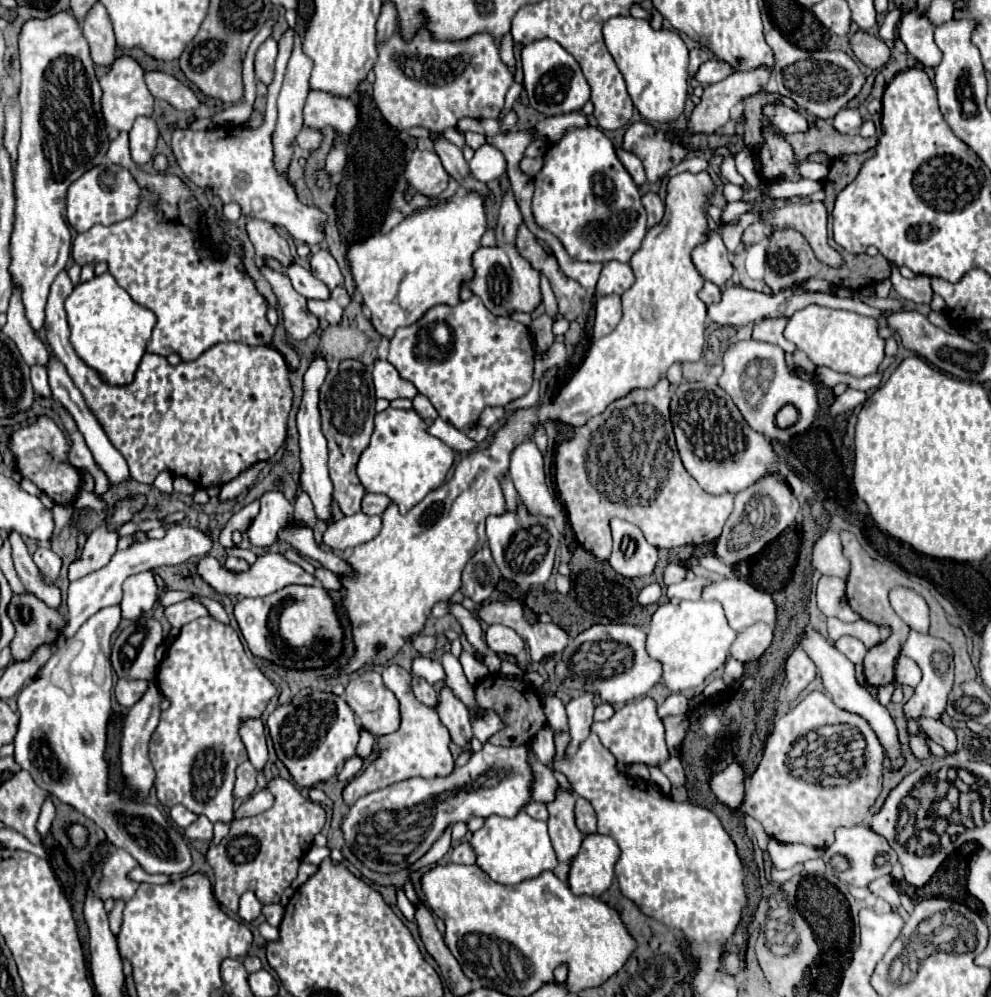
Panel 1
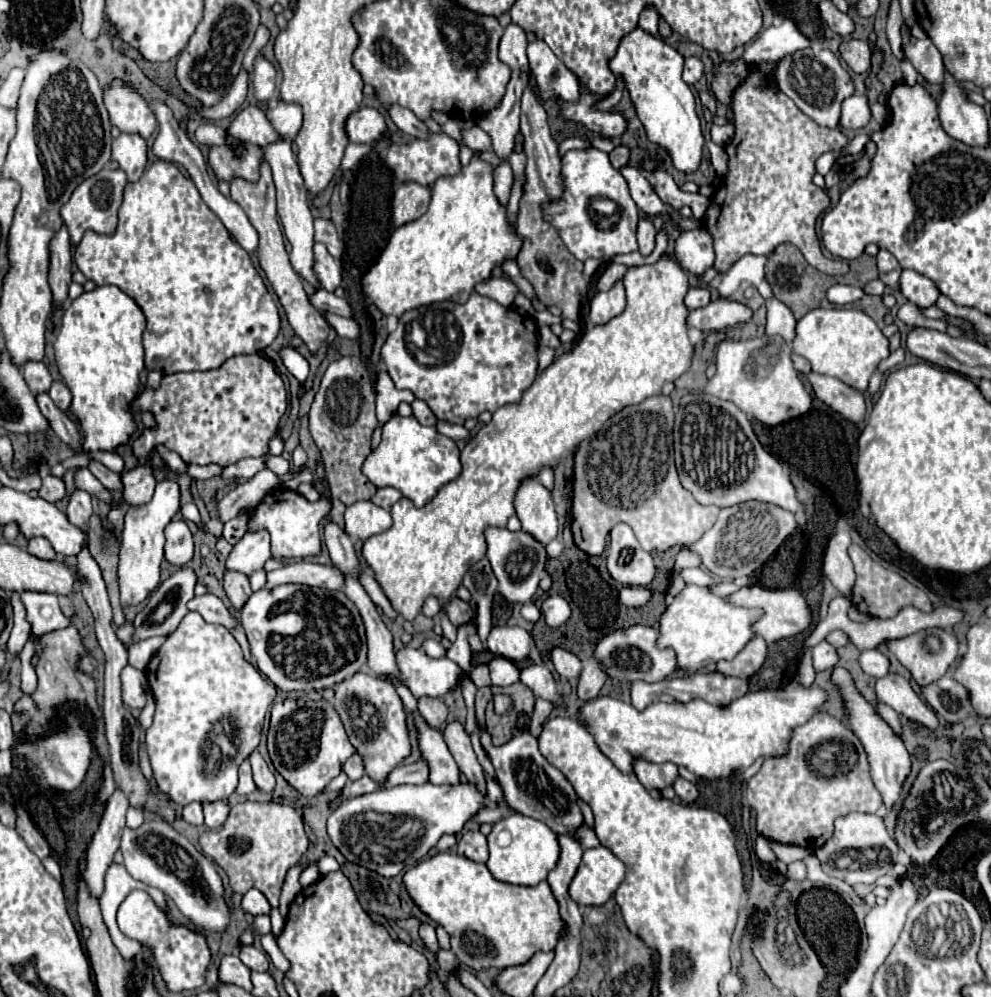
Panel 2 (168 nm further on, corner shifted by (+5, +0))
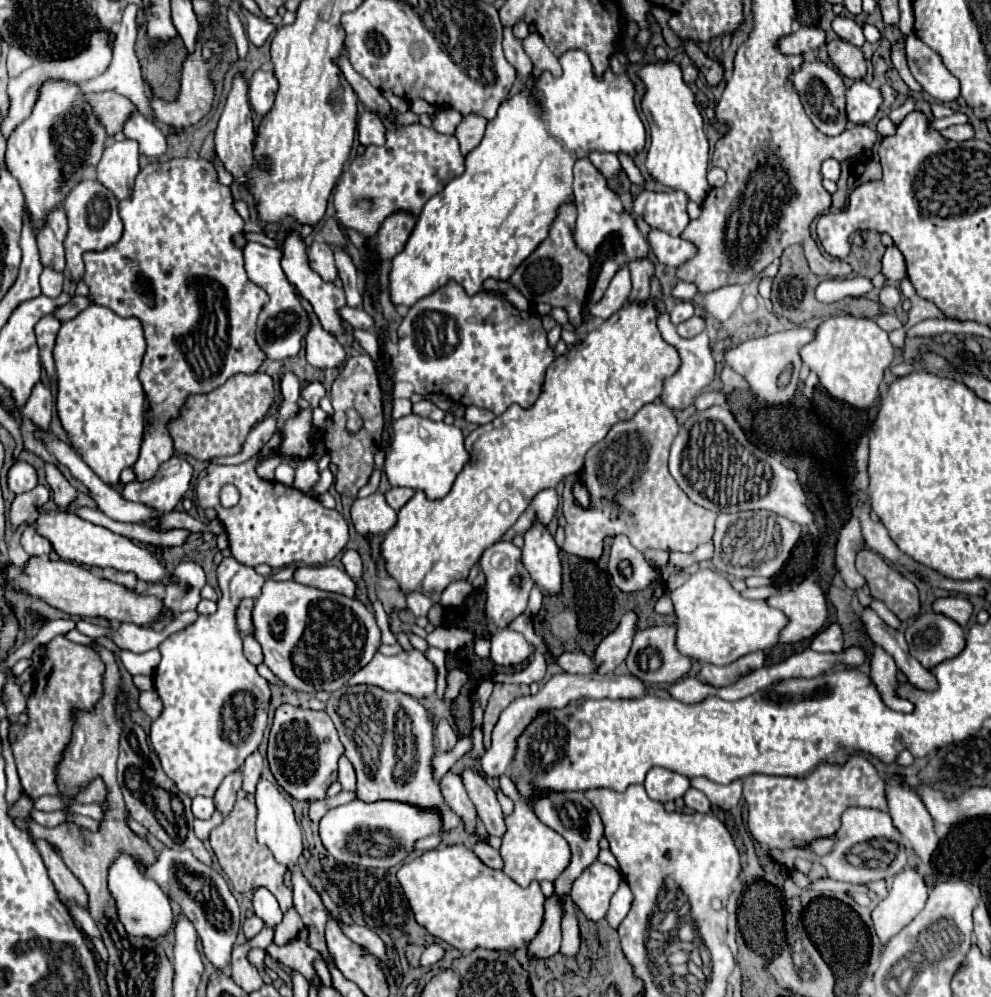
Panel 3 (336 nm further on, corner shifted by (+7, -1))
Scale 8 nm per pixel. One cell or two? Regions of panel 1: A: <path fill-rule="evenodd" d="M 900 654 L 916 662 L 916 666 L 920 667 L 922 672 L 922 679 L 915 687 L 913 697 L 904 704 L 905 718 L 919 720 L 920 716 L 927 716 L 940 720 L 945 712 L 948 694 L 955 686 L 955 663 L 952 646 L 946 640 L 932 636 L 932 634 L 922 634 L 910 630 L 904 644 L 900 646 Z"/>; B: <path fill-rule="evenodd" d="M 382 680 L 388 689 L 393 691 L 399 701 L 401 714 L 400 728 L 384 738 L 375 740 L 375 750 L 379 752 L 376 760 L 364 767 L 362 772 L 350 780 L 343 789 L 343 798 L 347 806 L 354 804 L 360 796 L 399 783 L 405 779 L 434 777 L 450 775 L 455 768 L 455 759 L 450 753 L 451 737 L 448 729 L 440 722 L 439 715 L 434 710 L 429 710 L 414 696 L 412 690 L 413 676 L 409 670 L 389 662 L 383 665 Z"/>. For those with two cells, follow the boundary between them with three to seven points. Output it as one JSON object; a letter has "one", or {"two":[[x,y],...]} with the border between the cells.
{"A":"one","B":"one"}

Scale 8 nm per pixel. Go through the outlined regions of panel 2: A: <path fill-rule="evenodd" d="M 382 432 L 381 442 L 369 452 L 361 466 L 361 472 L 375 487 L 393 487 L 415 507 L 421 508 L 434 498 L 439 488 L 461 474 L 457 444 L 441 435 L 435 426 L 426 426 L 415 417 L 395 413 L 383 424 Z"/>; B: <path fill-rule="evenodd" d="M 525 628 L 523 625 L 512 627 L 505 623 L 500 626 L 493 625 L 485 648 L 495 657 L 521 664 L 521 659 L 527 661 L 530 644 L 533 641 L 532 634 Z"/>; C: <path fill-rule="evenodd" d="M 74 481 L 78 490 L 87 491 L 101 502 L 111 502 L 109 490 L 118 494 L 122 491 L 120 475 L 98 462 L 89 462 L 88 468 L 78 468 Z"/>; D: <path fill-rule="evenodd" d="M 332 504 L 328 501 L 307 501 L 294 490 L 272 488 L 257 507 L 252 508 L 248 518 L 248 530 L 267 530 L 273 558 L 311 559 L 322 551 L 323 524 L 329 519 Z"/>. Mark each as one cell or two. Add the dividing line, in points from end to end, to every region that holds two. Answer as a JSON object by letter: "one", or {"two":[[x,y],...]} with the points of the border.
{"A":"one","B":"one","C":{"two":[[88,467],[88,470],[108,490]]},"D":"one"}

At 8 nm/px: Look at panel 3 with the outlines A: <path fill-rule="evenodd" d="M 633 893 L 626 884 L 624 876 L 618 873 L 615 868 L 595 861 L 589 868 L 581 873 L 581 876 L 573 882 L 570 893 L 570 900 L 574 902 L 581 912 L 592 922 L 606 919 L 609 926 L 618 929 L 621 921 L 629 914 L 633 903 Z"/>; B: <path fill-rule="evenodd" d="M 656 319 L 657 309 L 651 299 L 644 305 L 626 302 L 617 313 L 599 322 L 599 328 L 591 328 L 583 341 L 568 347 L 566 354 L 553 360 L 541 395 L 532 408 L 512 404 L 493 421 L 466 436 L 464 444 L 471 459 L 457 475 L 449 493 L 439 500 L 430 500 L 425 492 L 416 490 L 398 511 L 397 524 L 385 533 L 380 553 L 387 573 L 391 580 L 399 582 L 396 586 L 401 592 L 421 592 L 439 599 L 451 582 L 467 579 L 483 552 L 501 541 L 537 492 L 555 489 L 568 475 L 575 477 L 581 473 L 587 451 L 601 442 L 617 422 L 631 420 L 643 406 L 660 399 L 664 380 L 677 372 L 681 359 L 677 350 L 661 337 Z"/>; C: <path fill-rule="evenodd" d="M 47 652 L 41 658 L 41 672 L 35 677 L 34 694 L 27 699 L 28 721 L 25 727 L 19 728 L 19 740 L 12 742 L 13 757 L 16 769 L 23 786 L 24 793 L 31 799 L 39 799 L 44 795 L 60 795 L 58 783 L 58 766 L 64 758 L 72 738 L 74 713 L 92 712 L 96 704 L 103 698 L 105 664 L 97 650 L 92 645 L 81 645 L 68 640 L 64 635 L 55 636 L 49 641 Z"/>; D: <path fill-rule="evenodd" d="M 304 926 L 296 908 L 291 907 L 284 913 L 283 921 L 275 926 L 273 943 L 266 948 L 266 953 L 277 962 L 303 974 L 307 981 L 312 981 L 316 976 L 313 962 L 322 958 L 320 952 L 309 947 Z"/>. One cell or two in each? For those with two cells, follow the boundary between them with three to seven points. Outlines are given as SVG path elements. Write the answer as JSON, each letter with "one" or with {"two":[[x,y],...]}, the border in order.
{"A":{"two":[[621,874],[618,887],[609,900],[606,918]]},"B":"one","C":"one","D":{"two":[[303,928],[297,937],[287,943],[280,945],[273,943]]}}

